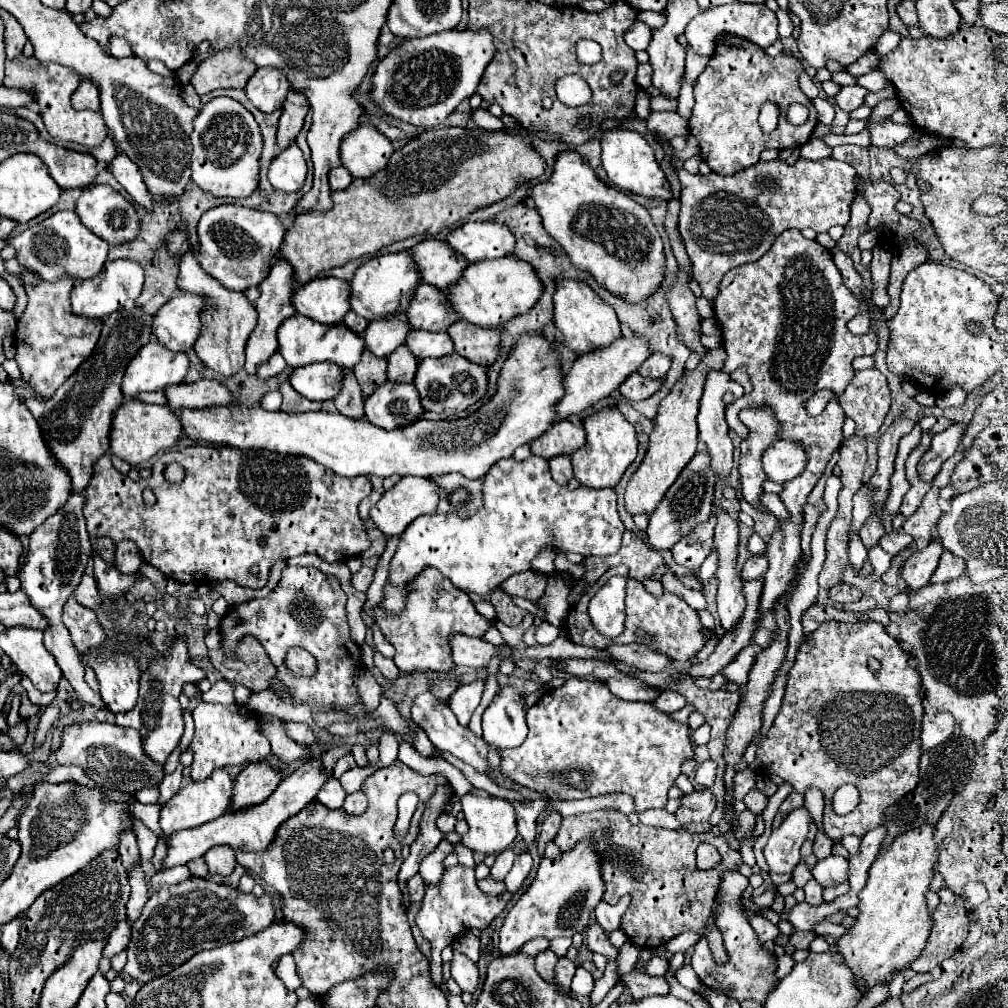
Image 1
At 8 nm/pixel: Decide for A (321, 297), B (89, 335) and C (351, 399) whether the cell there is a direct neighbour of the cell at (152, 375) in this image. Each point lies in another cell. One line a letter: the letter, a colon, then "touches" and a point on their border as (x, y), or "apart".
A: apart
B: apart
C: apart

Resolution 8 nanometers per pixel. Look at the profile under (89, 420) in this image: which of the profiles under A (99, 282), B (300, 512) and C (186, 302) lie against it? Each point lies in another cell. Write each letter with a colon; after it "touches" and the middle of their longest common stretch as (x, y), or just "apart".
A: touches (114, 311)
B: touches (93, 471)
C: touches (151, 327)

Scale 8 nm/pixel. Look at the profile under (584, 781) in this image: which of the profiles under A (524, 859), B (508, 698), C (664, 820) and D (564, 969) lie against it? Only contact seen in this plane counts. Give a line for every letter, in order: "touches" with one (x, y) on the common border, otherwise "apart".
A: apart
B: touches (525, 737)
C: touches (651, 809)
D: apart

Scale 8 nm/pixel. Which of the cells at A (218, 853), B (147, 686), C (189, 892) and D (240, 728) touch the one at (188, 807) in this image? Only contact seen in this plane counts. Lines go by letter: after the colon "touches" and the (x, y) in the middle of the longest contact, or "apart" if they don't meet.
A: apart
B: apart
C: apart
D: touches (209, 775)

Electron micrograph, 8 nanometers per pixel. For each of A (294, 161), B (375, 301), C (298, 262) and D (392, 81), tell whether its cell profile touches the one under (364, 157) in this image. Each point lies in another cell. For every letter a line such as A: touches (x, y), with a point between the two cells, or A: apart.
A: apart
B: apart
C: touches (377, 171)
D: apart

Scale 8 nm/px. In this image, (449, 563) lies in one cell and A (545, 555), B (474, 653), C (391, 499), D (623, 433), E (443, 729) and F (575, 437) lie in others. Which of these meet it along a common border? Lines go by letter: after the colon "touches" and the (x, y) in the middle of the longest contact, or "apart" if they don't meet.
A: touches (539, 551)
B: apart
C: touches (415, 519)
D: touches (597, 488)
E: apart
F: touches (540, 456)

